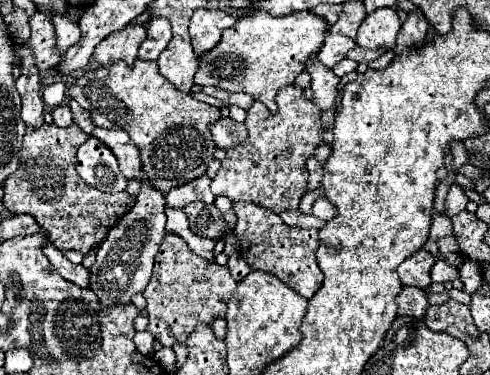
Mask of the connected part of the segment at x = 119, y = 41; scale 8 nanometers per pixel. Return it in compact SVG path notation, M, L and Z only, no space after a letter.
M129 25L121 31L105 37L97 47L93 59L99 65L109 65L117 59L123 59L127 65L131 65L137 59L137 49L141 45L141 39L145 39L147 29L143 25Z

